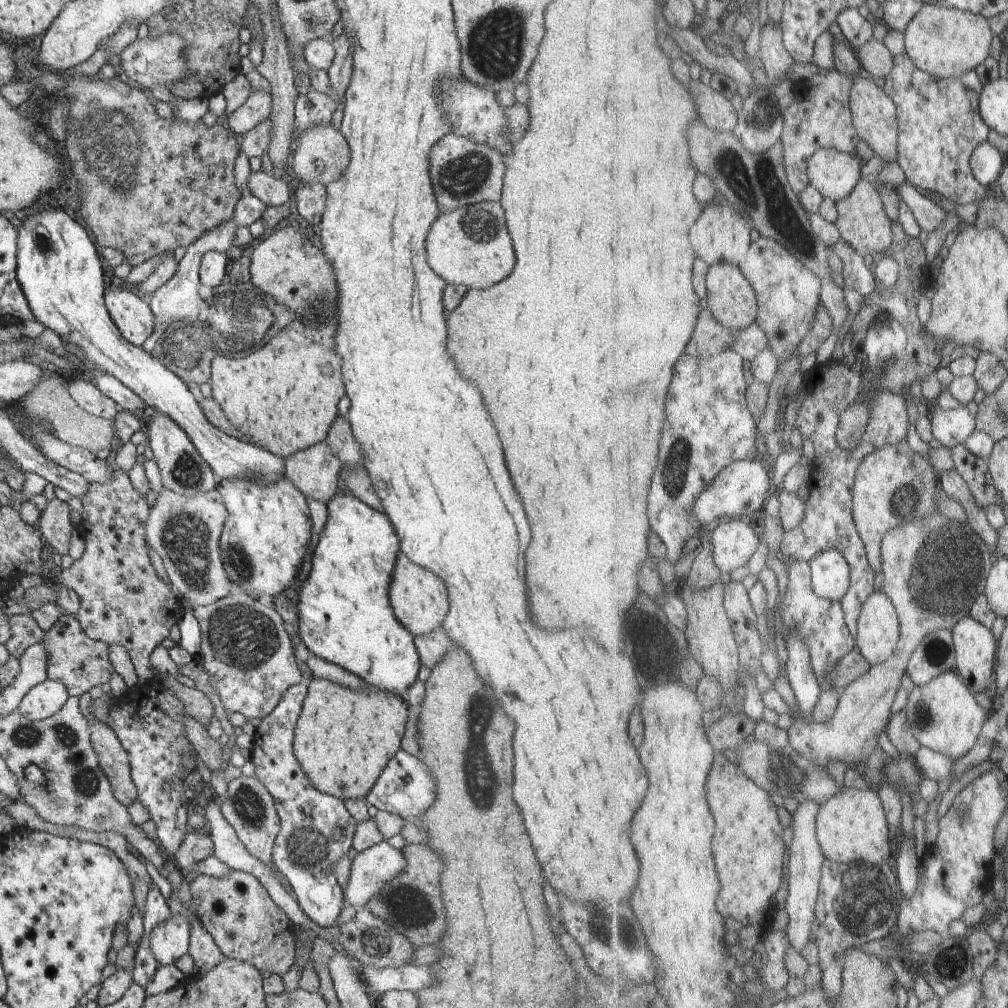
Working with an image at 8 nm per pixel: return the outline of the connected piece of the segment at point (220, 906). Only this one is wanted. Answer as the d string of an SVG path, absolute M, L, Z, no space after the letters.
M232 869L227 875L221 877L199 874L189 886L197 904L200 924L203 924L206 932L211 933L212 940L215 940L216 946L225 957L244 961L244 964L251 964L264 973L284 974L290 969L295 956L295 926L289 916L278 908L268 891L255 876Z

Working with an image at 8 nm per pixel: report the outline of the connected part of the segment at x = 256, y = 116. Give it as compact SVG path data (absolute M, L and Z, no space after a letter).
M255 91L248 100L227 116L227 126L238 138L250 132L257 124L270 118L273 100L268 92Z

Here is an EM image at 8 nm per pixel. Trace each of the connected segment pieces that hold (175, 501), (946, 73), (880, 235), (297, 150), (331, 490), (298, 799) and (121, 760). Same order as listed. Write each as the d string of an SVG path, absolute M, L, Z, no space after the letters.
M163 488L154 508L150 508L145 535L151 546L163 560L171 586L179 590L179 596L192 607L211 605L233 592L219 549L227 510L219 491L189 498Z
M927 3L907 30L907 50L921 69L936 77L961 77L992 56L994 30L987 16L961 8Z
M865 179L860 181L859 187L848 198L838 202L838 206L841 215L837 223L843 238L860 254L871 254L878 260L894 248L894 222L888 216L884 198L874 183Z
M332 124L316 125L306 129L296 139L290 155L290 171L300 184L321 184L328 188L336 182L347 170L350 164L350 149L345 136L335 130Z
M326 440L289 454L285 461L285 476L306 497L327 503L341 490L338 482L343 464Z
M307 682L292 685L282 695L276 708L261 720L250 748L251 761L256 767L256 778L272 795L281 822L271 862L288 878L296 894L295 899L305 914L318 926L332 928L338 925L345 898L331 868L353 846L358 822L348 812L342 799L316 788L293 753L294 729L306 695Z
M90 717L87 723L100 768L109 780L113 795L122 806L130 806L135 802L137 790L132 782L131 766L126 749L106 723L102 723L95 717Z

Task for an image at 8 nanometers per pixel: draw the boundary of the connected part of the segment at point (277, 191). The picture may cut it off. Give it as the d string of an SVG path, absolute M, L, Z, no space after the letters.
M253 172L248 175L246 193L257 196L267 206L280 206L290 198L286 178L275 177L273 172Z

